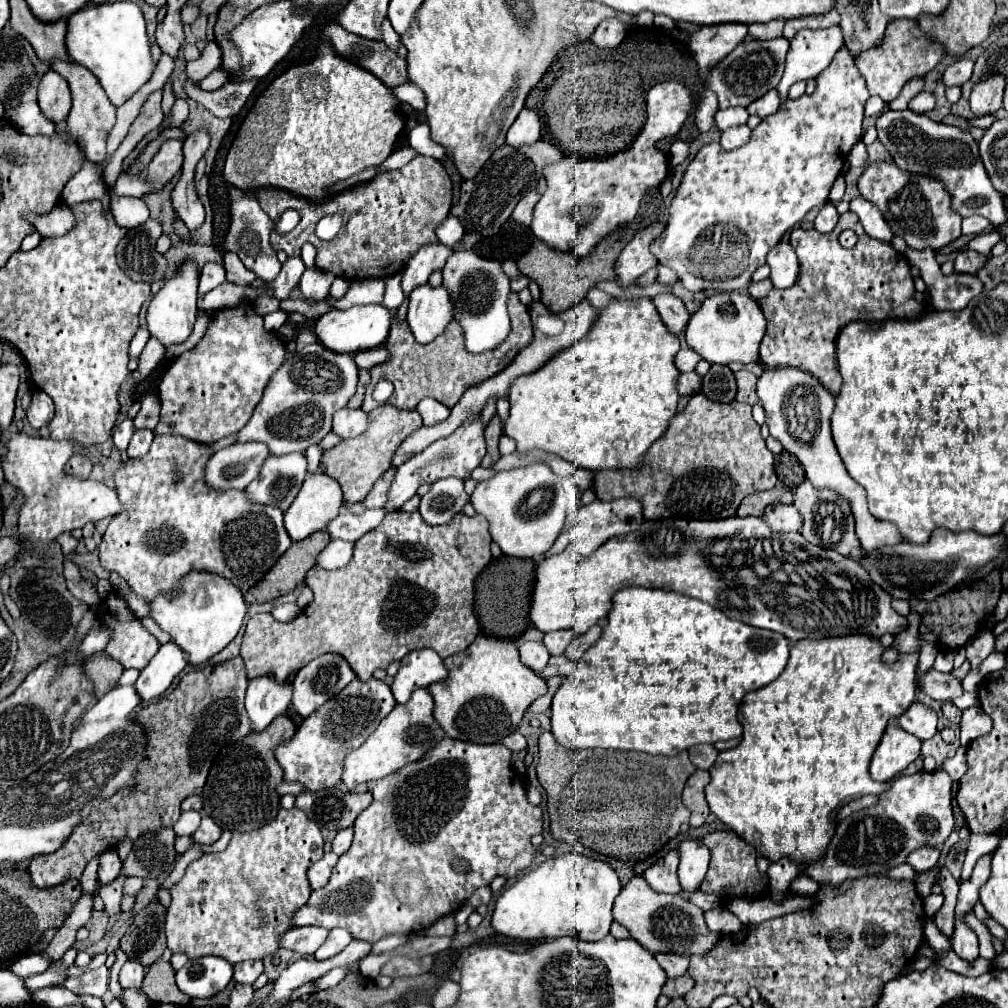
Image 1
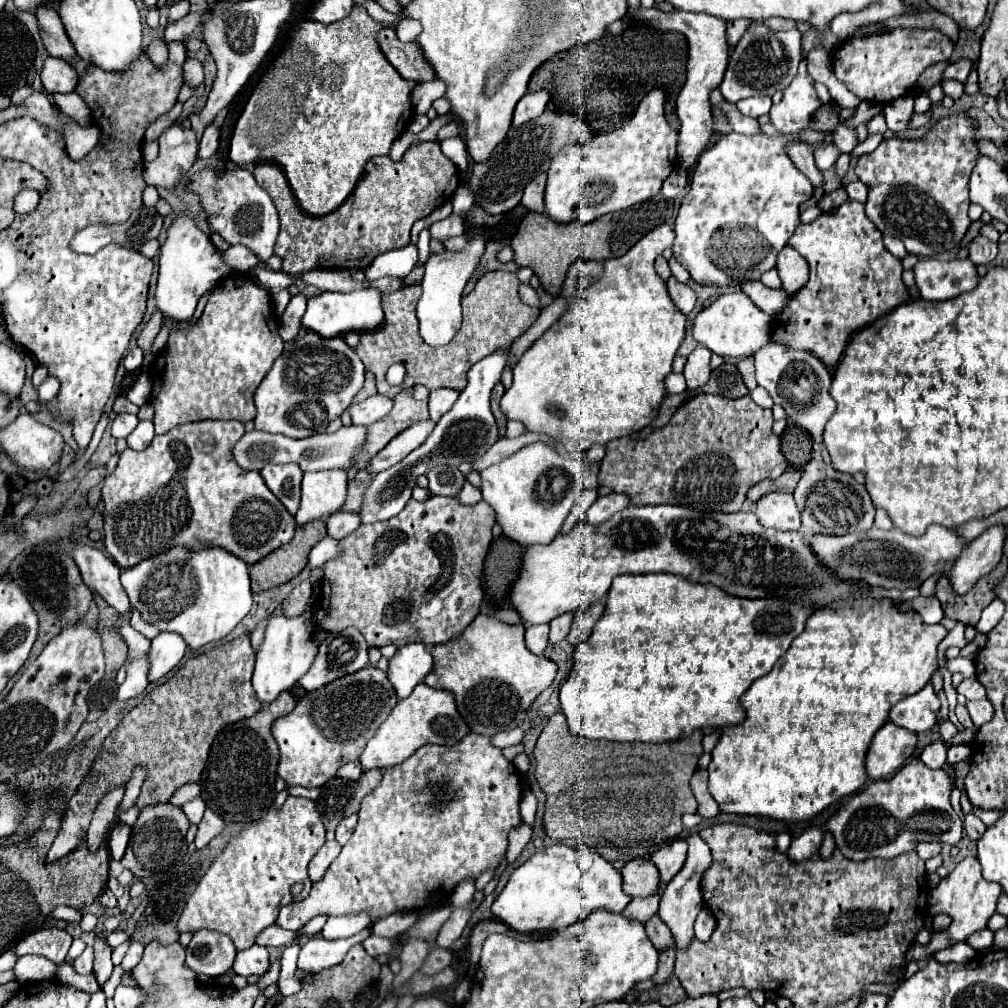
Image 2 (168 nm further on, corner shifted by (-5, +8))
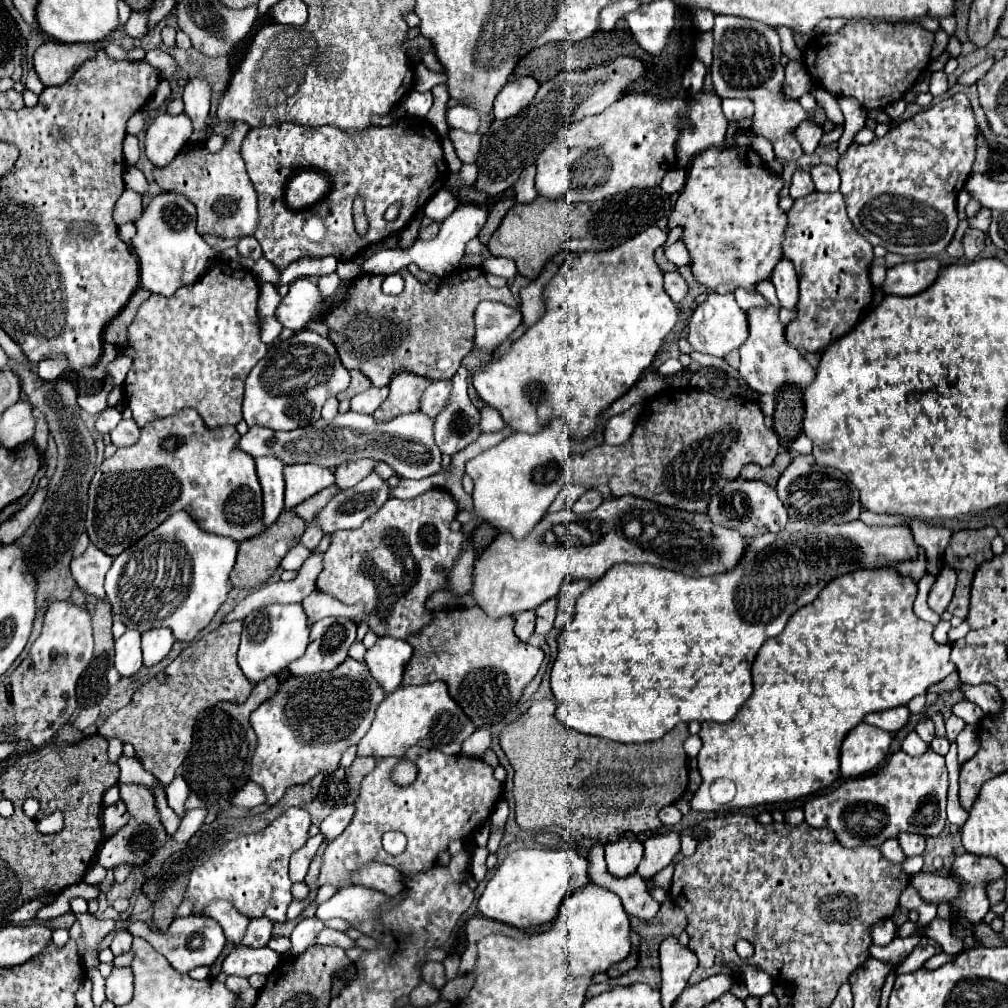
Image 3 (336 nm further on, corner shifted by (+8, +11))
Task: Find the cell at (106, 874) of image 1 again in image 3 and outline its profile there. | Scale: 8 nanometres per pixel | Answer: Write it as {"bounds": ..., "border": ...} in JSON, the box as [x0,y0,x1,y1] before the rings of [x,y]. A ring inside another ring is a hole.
{"bounds":[102,803,128,837],"border":[[[116,803],[114,807],[106,807],[104,815],[102,815],[104,837],[110,837],[112,833],[116,833],[120,827],[126,825],[126,821],[128,821],[128,813],[126,813],[124,803]]]}

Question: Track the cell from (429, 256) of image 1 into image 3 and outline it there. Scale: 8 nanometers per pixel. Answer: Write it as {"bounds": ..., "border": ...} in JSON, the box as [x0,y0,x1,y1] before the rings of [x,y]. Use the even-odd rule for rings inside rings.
{"bounds":[424,189,458,223],"border":[[[442,189],[442,191],[438,191],[438,193],[434,195],[434,199],[430,199],[430,201],[426,203],[424,215],[430,217],[430,219],[436,221],[436,223],[442,223],[442,221],[456,209],[456,205],[458,205],[456,195],[454,195],[452,191]]]}

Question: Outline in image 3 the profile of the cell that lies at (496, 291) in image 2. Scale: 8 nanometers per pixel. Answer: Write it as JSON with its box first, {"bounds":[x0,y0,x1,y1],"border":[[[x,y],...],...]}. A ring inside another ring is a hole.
{"bounds":[326,267,520,387],"border":[[[466,267],[450,273],[442,285],[438,285],[434,291],[424,291],[420,281],[406,269],[400,271],[406,285],[400,295],[384,295],[380,285],[384,275],[362,275],[354,279],[346,289],[346,299],[326,313],[326,325],[330,327],[330,341],[336,345],[338,355],[348,371],[358,369],[362,371],[374,387],[386,387],[394,375],[398,373],[414,373],[426,379],[452,379],[456,369],[460,367],[460,361],[466,357],[466,353],[472,349],[472,339],[476,333],[474,325],[474,313],[480,301],[498,301],[512,309],[520,309],[520,303],[512,297],[508,287],[494,289],[488,285],[486,275],[480,273],[478,267]]]}

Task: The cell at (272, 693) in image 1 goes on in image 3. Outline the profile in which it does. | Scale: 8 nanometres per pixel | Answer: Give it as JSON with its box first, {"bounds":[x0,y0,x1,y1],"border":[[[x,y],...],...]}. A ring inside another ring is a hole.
{"bounds":[238,603,308,685],"border":[[[300,603],[290,605],[268,605],[258,611],[252,611],[244,619],[242,641],[238,649],[238,665],[244,671],[246,679],[256,685],[270,675],[282,673],[292,661],[300,659],[308,645],[308,619]]]}

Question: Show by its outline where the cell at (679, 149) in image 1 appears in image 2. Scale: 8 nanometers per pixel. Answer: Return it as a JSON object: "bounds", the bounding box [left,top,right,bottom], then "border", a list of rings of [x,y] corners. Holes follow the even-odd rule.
{"bounds":[633,8,727,170],"border":[[[639,8],[633,18],[643,20],[647,26],[663,32],[679,32],[687,36],[689,48],[691,48],[691,60],[687,68],[687,82],[681,88],[677,96],[677,116],[681,122],[679,130],[679,162],[681,168],[691,170],[701,156],[701,152],[709,146],[709,140],[713,136],[713,114],[711,114],[711,102],[709,102],[709,90],[717,88],[723,80],[725,68],[727,68],[727,42],[725,42],[725,26],[727,22],[721,18],[713,18],[709,14],[693,14],[685,10],[673,10],[663,12],[655,8]]]}

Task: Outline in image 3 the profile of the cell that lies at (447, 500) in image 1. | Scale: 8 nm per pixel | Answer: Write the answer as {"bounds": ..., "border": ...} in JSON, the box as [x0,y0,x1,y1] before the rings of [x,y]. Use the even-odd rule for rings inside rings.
{"bounds":[238,411,442,479],"border":[[[420,411],[398,415],[388,423],[376,423],[372,415],[360,413],[344,413],[336,415],[330,423],[320,419],[308,427],[294,431],[272,431],[264,427],[250,427],[246,435],[240,437],[238,447],[256,457],[272,455],[286,465],[296,463],[314,463],[320,467],[338,467],[344,461],[356,461],[364,457],[372,457],[388,463],[392,469],[406,479],[424,479],[436,475],[442,469],[442,453],[438,451],[432,437],[434,419],[426,417]]]}

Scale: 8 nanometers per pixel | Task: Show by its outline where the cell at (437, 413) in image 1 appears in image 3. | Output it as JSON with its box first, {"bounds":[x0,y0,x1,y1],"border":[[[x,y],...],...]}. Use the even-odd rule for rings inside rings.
{"bounds":[420,381,452,417],"border":[[[432,381],[424,389],[424,395],[420,397],[420,411],[424,411],[424,415],[428,417],[436,417],[438,411],[444,407],[450,389],[452,389],[450,381]]]}

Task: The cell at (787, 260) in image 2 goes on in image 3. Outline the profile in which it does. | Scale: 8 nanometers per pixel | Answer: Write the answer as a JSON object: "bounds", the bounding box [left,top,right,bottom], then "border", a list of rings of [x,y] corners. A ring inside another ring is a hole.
{"bounds":[772,257,798,309],"border":[[[782,257],[782,261],[772,271],[772,283],[778,293],[778,301],[786,309],[794,309],[798,301],[798,275],[792,263]]]}

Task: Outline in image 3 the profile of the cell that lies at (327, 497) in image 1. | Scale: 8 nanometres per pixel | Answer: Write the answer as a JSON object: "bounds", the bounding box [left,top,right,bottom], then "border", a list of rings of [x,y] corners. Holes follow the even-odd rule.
{"bounds":[284,463,334,511],"border":[[[312,463],[286,465],[284,479],[286,479],[286,509],[292,511],[292,507],[304,503],[304,499],[310,499],[312,495],[330,487],[334,483],[334,473],[326,467]]]}

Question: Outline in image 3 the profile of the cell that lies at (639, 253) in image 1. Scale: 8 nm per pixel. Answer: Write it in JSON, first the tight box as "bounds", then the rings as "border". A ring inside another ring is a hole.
{"bounds":[472,225,678,443],"border":[[[652,225],[616,249],[578,253],[564,261],[560,271],[544,287],[546,313],[542,319],[514,341],[508,355],[490,361],[472,377],[480,399],[494,407],[508,427],[514,431],[536,433],[552,419],[562,417],[568,427],[568,439],[572,443],[584,441],[598,429],[600,415],[608,405],[626,395],[642,371],[652,365],[678,317],[678,307],[666,295],[662,287],[662,271],[654,261],[654,251],[664,245],[666,237],[668,235],[662,229]]]}

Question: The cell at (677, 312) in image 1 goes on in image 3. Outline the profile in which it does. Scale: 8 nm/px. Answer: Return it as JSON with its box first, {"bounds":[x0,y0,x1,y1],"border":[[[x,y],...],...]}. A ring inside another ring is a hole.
{"bounds":[664,271,688,303],"border":[[[676,271],[664,273],[664,289],[674,299],[674,303],[680,303],[688,293],[688,285],[684,283],[684,279]]]}

